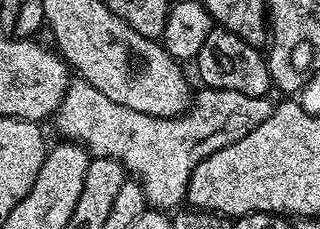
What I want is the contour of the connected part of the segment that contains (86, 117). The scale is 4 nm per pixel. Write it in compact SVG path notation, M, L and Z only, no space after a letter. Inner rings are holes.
M76 77L69 82L54 122L61 140L79 143L89 156L121 163L129 176L138 177L143 183L149 208L168 213L185 202L188 182L198 164L206 161L210 153L234 145L234 141L246 137L246 133L270 117L274 106L270 100L246 97L246 93L234 93L230 89L204 87L195 92L184 114L167 119L138 113L138 109L126 109L126 105L110 101L110 97L98 93L94 85Z

